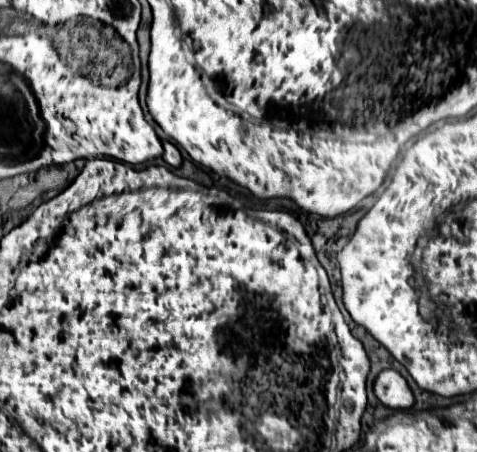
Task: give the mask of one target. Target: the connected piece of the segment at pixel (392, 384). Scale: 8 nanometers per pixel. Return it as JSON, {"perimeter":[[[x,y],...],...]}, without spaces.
{"perimeter":[[[384,369],[374,381],[376,397],[392,409],[408,409],[414,403],[414,395],[406,379],[396,369]]]}

